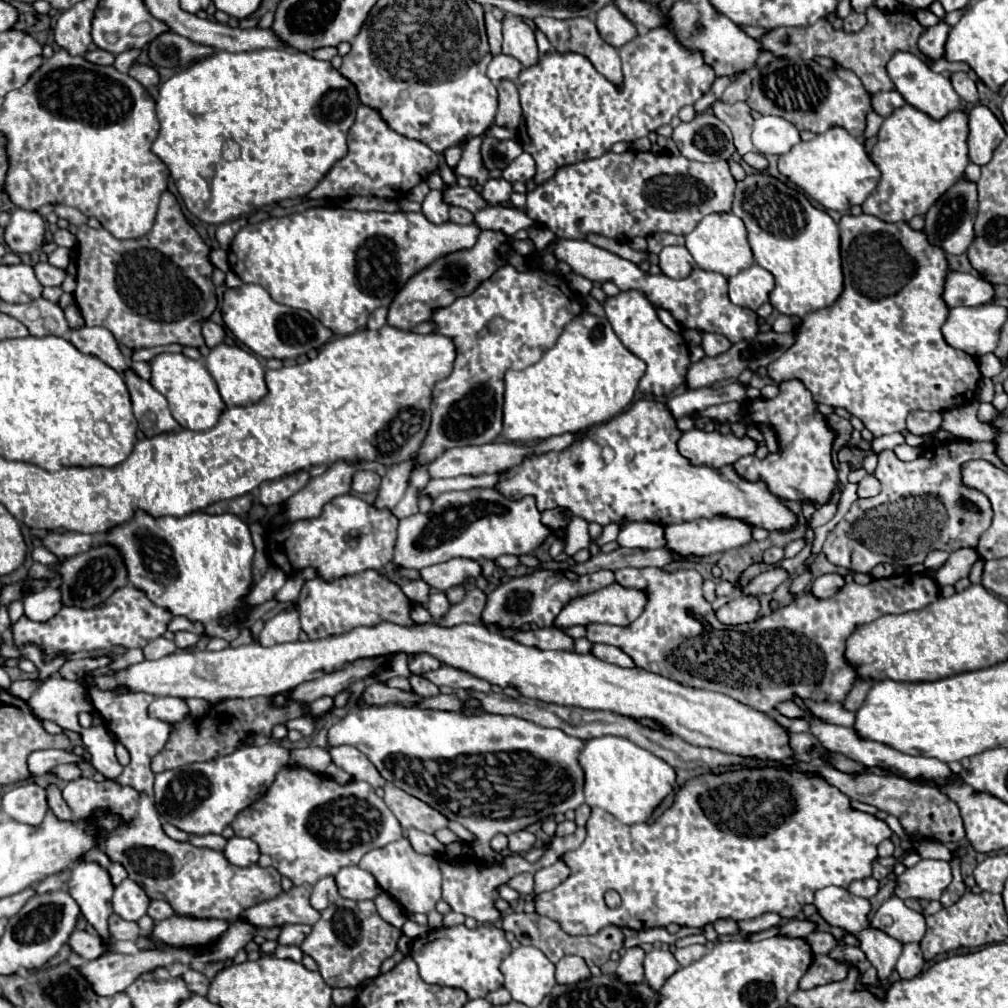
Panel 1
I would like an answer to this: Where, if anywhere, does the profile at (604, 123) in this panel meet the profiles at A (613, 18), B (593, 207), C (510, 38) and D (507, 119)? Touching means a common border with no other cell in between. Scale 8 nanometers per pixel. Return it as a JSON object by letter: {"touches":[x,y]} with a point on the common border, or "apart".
{"A":{"touches":[630,40]},"B":{"touches":[572,163]},"C":{"touches":[533,63]},"D":{"touches":[519,104]}}

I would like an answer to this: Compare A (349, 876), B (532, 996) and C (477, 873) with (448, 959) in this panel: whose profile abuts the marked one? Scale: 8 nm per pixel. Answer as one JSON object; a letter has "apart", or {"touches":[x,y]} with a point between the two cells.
{"A":"apart","B":{"touches":[500,968]},"C":{"touches":[488,923]}}

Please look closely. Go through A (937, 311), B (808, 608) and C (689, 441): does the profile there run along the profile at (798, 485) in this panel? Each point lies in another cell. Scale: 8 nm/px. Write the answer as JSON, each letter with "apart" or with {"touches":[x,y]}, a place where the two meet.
{"A":{"touches":[804,387]},"B":"apart","C":{"touches":[742,457]}}

